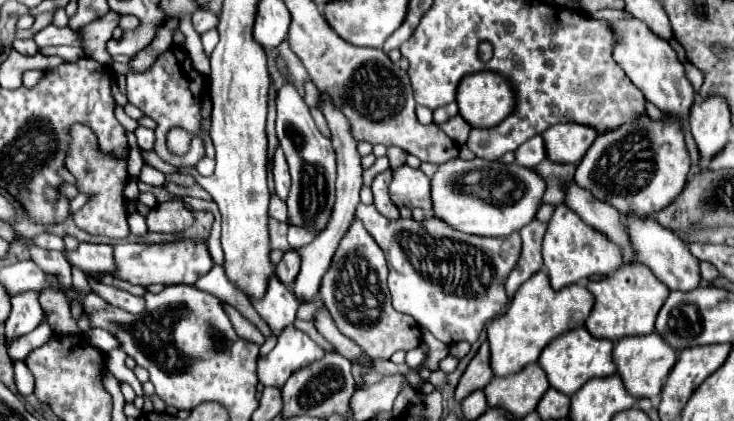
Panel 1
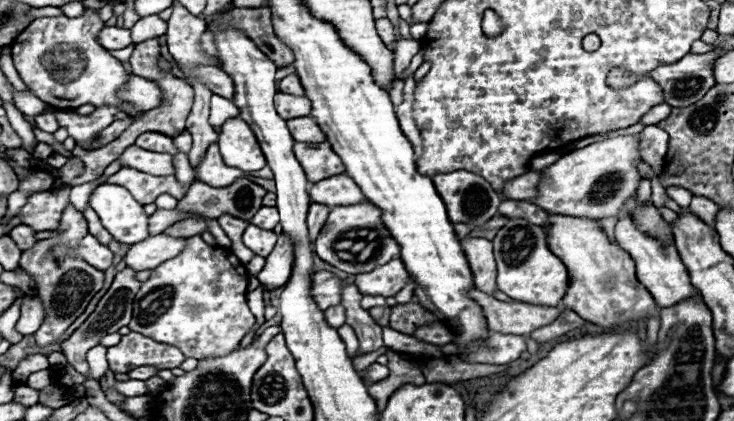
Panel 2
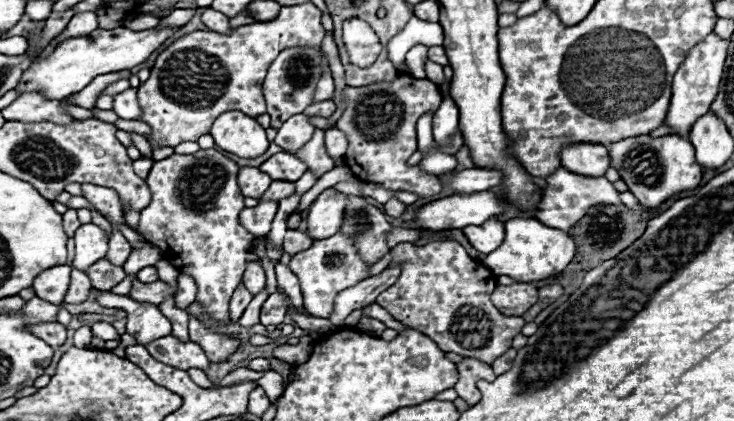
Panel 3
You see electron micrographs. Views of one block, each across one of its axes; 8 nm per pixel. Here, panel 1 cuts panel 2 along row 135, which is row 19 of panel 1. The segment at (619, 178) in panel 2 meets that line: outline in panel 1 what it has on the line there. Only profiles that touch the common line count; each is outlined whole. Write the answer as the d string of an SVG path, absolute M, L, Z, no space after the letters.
M636 18L618 20L612 24L612 28L616 28L616 36L620 38L620 44L614 48L614 60L626 72L626 76L644 92L646 100L660 108L664 114L686 120L694 104L696 90L688 80L674 48L666 40L656 36L642 20Z

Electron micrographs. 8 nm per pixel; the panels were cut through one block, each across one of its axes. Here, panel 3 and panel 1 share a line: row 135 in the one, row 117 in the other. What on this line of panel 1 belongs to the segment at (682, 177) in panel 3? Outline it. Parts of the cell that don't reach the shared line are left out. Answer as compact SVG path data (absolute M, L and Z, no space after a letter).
M644 116L634 124L626 124L622 128L616 128L614 132L606 132L606 136L598 136L582 158L582 162L578 164L574 182L580 188L588 188L594 198L614 206L622 216L652 216L666 208L678 196L678 192L682 192L688 172L690 156L684 144L680 120L668 118L668 122L654 122Z

